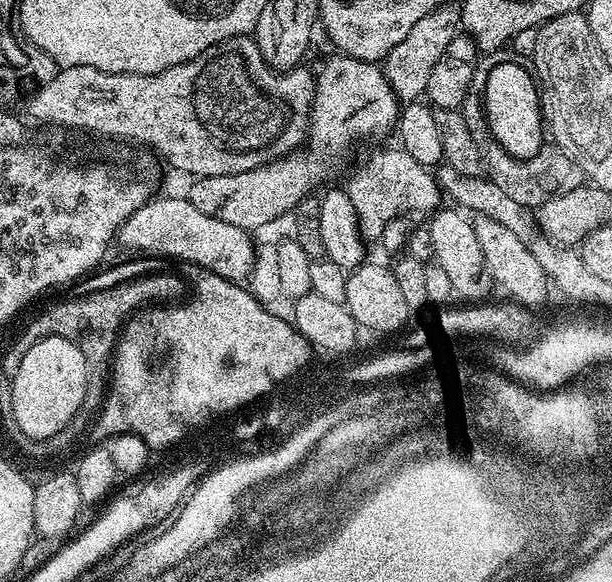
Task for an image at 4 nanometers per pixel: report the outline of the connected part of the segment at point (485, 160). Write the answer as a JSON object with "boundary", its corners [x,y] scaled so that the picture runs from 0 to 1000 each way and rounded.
{"boundary":[[[814,84],[789,91],[783,98],[778,120],[773,122],[771,141],[766,143],[766,158],[757,179],[757,184],[763,189],[757,194],[757,199],[765,216],[765,227],[781,251],[781,271],[792,301],[810,320],[817,320],[817,326],[830,340],[837,340],[838,345],[850,347],[873,361],[899,342],[918,337],[930,328],[940,326],[941,321],[951,320],[954,316],[954,301],[948,285],[928,268],[922,256],[904,251],[889,251],[869,271],[846,275],[837,265],[830,265],[830,258],[824,258],[824,251],[817,251],[817,244],[810,244],[786,191],[765,191],[765,187],[775,189],[779,184],[781,187],[786,184],[786,168],[794,156],[797,127],[810,113],[828,110],[835,105],[837,96],[832,96],[830,91],[828,84]]]}

